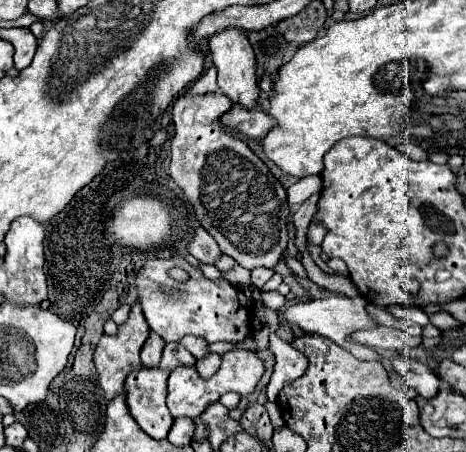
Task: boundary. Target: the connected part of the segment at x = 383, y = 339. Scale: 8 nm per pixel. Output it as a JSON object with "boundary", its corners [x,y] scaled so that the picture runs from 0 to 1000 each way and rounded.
{"boundary":[[[809,719],[805,728],[779,728],[762,732],[753,741],[753,754],[800,768],[800,772],[886,772],[903,759],[903,746],[882,746],[869,732],[852,723],[826,723]]]}

